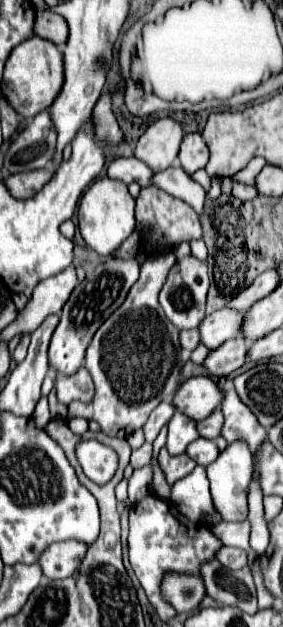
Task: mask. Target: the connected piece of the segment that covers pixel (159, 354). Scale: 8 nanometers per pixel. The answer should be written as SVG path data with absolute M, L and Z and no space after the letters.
M174 249L150 255L140 267L140 279L132 285L126 301L104 321L88 345L86 367L92 375L96 393L90 403L72 401L68 413L94 419L106 435L128 437L134 429L140 429L152 409L160 401L172 399L172 391L180 385L182 347L178 341L178 329L166 319L158 303L160 287L174 263Z

